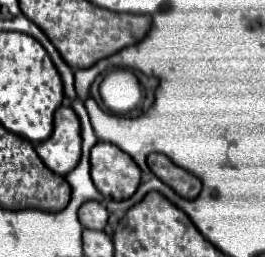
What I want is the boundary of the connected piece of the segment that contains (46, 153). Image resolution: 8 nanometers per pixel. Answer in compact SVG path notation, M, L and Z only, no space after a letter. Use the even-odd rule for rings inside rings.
M59 107L55 113L53 133L47 141L37 143L37 155L57 175L67 175L81 157L79 117L71 107Z

